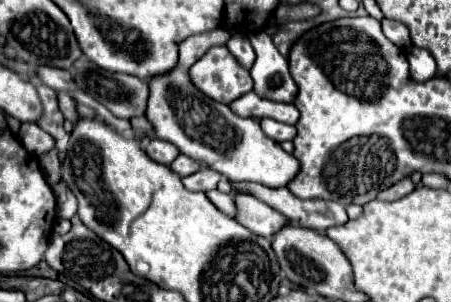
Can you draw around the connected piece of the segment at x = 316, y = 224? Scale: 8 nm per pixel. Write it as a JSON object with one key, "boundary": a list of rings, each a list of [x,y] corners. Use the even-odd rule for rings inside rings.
{"boundary":[[[233,184],[237,190],[251,192],[271,208],[285,214],[293,224],[313,230],[327,230],[347,222],[345,206],[329,200],[299,200],[287,188],[267,188],[263,184]]]}

